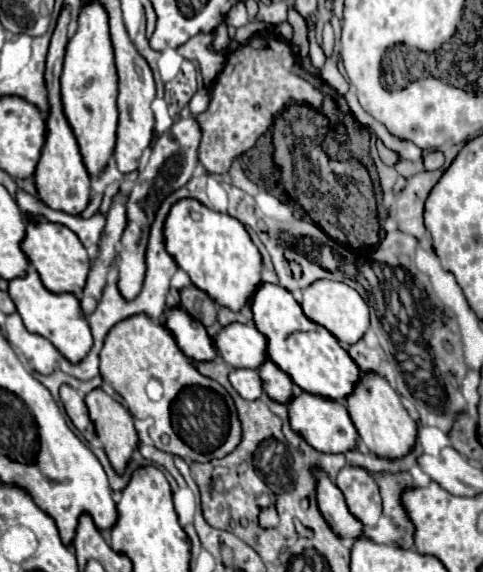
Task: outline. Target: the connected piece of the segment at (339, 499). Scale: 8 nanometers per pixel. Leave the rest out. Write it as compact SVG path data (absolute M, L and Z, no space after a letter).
M316 470L316 478L318 478L318 508L326 518L328 526L342 540L360 538L364 532L362 522L348 510L344 494L322 470Z

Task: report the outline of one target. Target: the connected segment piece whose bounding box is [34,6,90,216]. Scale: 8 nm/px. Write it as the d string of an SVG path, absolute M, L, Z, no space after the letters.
M64 6L58 24L52 34L50 50L48 50L48 60L46 60L46 88L50 94L50 116L48 116L48 134L46 134L46 144L40 156L40 162L36 166L36 188L40 200L50 206L52 210L60 210L72 216L80 216L84 208L90 202L90 174L82 162L82 154L76 142L76 136L66 122L62 114L62 104L60 104L60 72L62 72L62 60L64 60L64 48L68 42L68 24L70 24L70 8Z

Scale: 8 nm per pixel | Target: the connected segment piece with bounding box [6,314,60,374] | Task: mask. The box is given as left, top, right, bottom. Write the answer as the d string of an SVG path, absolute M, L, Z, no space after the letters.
M10 314L6 318L6 330L10 342L22 350L22 354L28 360L28 366L38 374L52 374L56 368L56 362L60 358L60 352L54 348L54 344L40 334L32 334L22 324L20 314Z

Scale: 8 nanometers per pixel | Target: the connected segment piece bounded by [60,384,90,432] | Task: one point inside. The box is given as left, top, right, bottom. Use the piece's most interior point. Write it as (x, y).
(74, 403)

